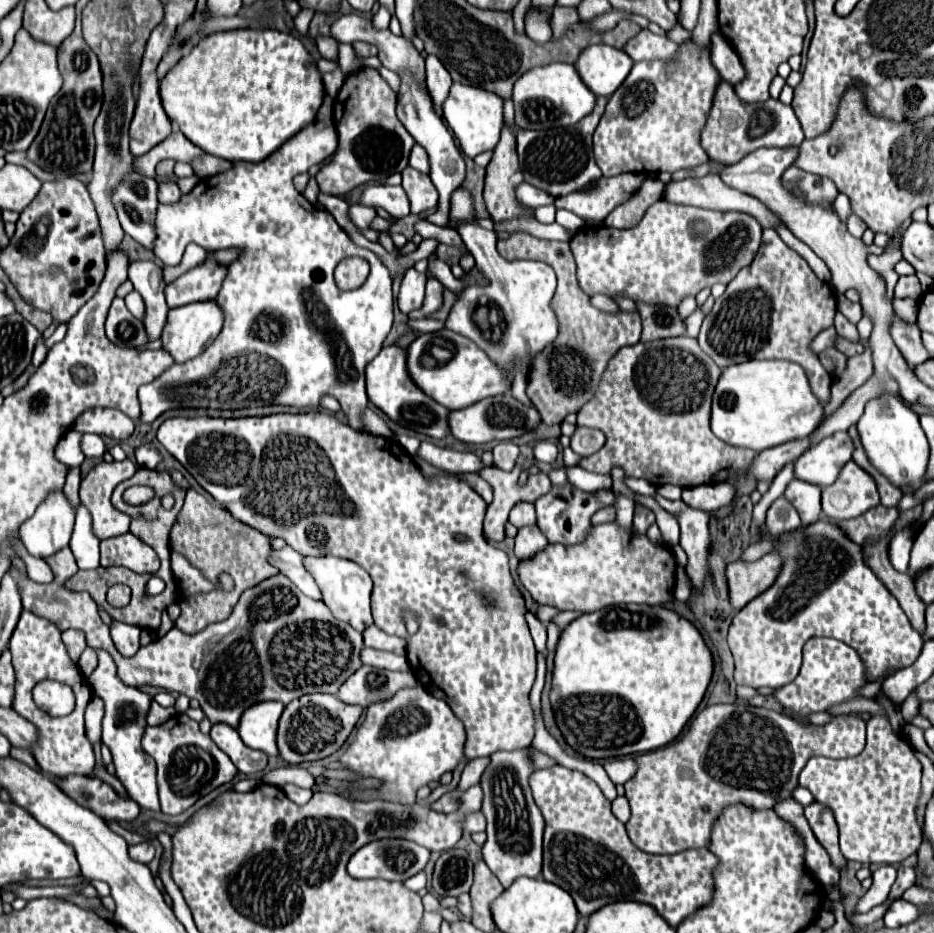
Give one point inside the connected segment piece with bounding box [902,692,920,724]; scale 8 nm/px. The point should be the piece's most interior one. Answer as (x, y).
(909, 709)

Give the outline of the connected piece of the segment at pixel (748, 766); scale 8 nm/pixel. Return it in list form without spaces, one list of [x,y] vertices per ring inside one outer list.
[[[708,706],[704,712],[694,716],[690,728],[676,742],[636,758],[638,772],[624,784],[624,796],[628,798],[632,812],[630,820],[626,822],[628,838],[636,848],[648,854],[676,854],[686,848],[702,848],[708,844],[712,824],[722,808],[736,802],[744,802],[754,808],[772,808],[776,802],[792,794],[792,790],[798,786],[800,770],[812,756],[850,758],[858,756],[864,750],[864,744],[866,722],[858,714],[832,716],[832,722],[814,726],[772,710],[736,710],[736,714],[728,718],[728,710],[716,712],[712,706]]]

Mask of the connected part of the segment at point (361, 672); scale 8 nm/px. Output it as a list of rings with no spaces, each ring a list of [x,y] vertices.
[[[362,666],[340,686],[336,696],[346,704],[368,708],[374,702],[392,698],[398,690],[408,686],[416,686],[416,678],[412,672],[390,672]]]

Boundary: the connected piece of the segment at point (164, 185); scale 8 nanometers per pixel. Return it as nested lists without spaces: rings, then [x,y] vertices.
[[[158,182],[158,200],[162,204],[172,204],[176,200],[180,200],[180,188],[176,186],[176,182]]]

